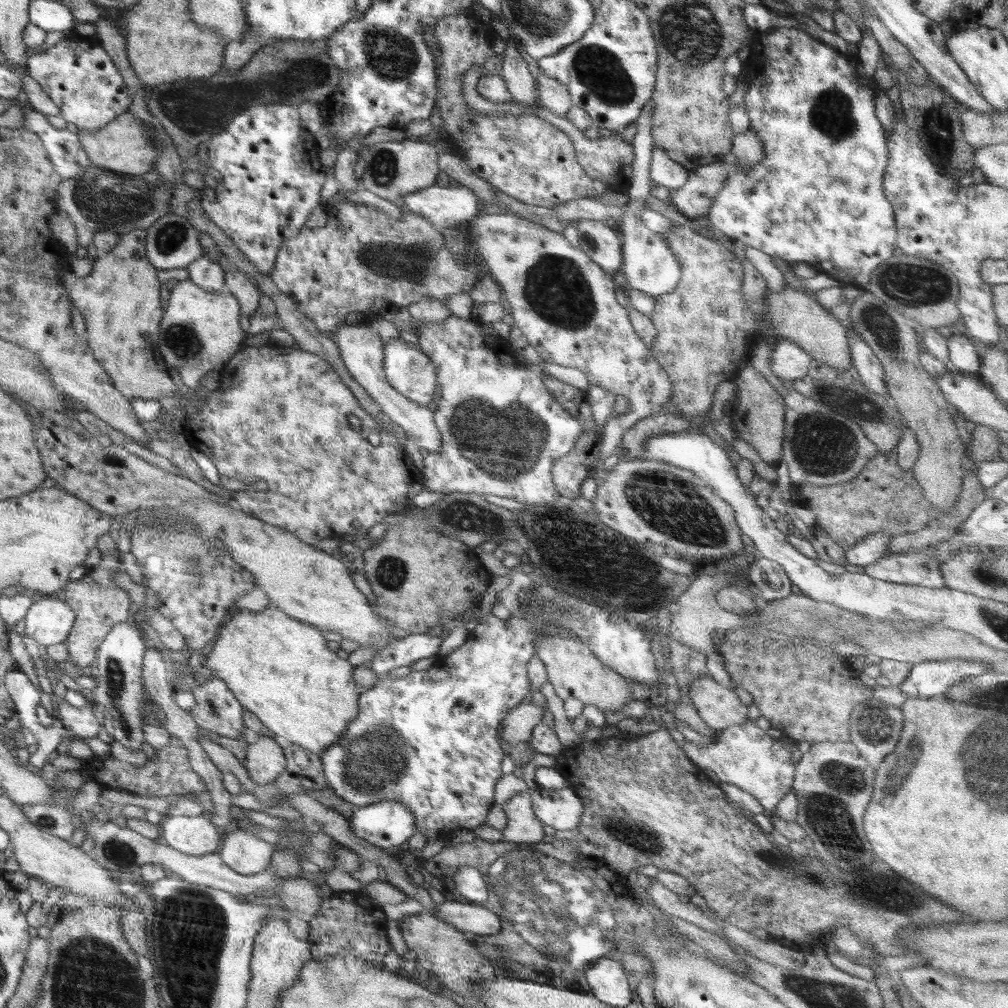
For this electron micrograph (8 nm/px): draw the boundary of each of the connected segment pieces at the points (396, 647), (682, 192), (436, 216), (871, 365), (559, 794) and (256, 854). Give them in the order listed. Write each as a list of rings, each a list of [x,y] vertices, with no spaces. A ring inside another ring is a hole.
[[[428,633],[408,634],[403,639],[398,638],[386,644],[383,650],[374,656],[368,664],[372,673],[388,675],[388,672],[398,667],[410,667],[415,661],[431,656],[438,656],[442,635],[430,636]]]
[[[723,161],[706,164],[689,174],[682,187],[672,191],[670,200],[686,217],[704,220],[714,204],[716,195],[728,177],[728,164]]]
[[[432,185],[406,194],[402,208],[418,213],[437,228],[466,224],[477,216],[478,199],[470,188],[462,185],[443,187]]]
[[[854,329],[847,332],[847,340],[851,350],[853,366],[861,376],[860,384],[864,384],[879,395],[889,397],[883,366],[876,358],[872,348]]]
[[[572,787],[563,789],[544,788],[528,790],[532,797],[531,806],[534,814],[543,824],[556,830],[573,830],[577,828],[584,804]]]
[[[233,828],[224,835],[219,849],[223,863],[243,875],[253,875],[266,870],[274,845],[263,841],[247,828]]]

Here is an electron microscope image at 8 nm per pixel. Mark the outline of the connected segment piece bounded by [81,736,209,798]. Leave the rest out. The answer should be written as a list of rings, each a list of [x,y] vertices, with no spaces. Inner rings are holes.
[[[170,737],[168,743],[160,749],[155,749],[154,757],[149,758],[143,766],[134,767],[131,763],[118,760],[110,753],[103,756],[93,756],[81,761],[83,768],[88,770],[90,780],[96,782],[101,790],[117,790],[122,788],[138,796],[168,797],[170,795],[185,795],[187,793],[209,792],[205,782],[190,766],[187,748],[176,737]]]

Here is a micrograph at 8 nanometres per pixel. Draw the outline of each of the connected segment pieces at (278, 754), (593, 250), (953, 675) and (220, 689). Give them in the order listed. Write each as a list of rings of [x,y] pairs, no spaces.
[[[258,735],[258,740],[248,745],[245,760],[242,764],[258,783],[275,781],[287,763],[282,747],[268,735]]]
[[[584,219],[577,224],[578,246],[582,252],[606,272],[614,274],[620,270],[623,261],[620,233],[602,221]]]
[[[934,660],[913,664],[910,674],[898,684],[906,698],[928,698],[943,694],[954,684],[966,678],[976,678],[986,674],[992,668],[984,662],[967,662],[966,660]]]
[[[216,676],[204,684],[192,684],[192,693],[196,697],[196,706],[192,706],[189,713],[198,728],[200,726],[228,738],[242,736],[244,708],[226,687],[226,681]]]

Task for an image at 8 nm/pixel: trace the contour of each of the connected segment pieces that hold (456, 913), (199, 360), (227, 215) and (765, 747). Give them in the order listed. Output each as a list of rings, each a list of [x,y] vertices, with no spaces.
[[[446,900],[438,904],[432,915],[459,931],[470,931],[477,935],[497,935],[502,928],[500,917],[481,903],[464,904]]]
[[[186,279],[170,291],[168,306],[158,326],[158,350],[168,368],[179,371],[182,382],[199,392],[199,380],[210,370],[225,366],[245,345],[248,337],[240,328],[238,299],[230,292],[208,292]]]
[[[286,104],[248,108],[237,114],[224,130],[216,133],[209,141],[210,166],[222,175],[222,181],[215,188],[205,186],[198,200],[212,222],[224,231],[254,267],[270,275],[280,244],[296,236],[313,210],[322,207],[320,190],[325,183],[325,172],[323,164],[318,162],[320,148],[313,133],[302,126],[296,107]]]
[[[754,722],[728,726],[718,732],[715,742],[710,744],[686,741],[682,750],[701,770],[708,768],[716,773],[721,782],[734,784],[752,794],[769,814],[793,788],[795,763],[792,761],[792,750],[785,748],[780,739],[770,737]]]

